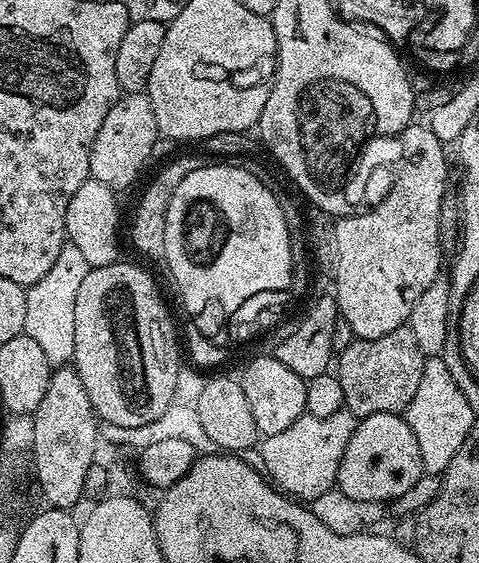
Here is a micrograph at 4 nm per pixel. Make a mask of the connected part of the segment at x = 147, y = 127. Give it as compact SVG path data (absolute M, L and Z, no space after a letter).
M126 93L118 97L111 111L107 111L107 119L103 119L99 135L95 135L89 160L90 178L114 191L122 191L121 189L127 188L128 185L135 184L157 141L159 142L159 134L155 123L155 111L148 96L145 93Z

